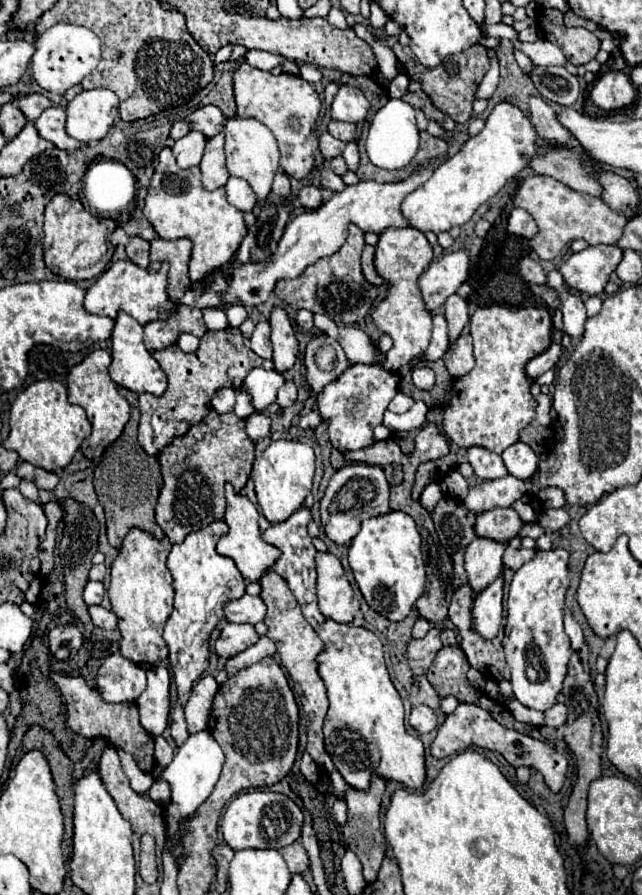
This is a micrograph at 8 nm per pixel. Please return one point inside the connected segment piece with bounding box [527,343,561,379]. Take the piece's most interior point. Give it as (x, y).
(547, 359)

